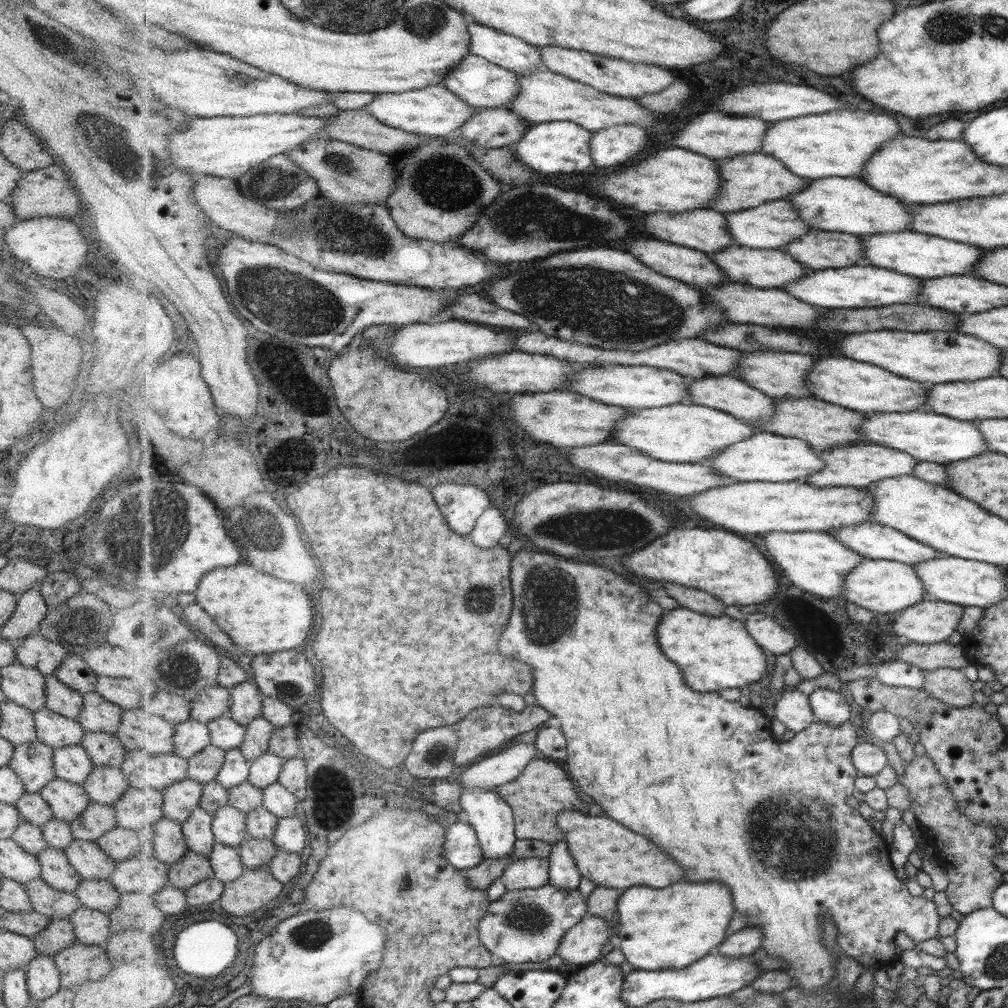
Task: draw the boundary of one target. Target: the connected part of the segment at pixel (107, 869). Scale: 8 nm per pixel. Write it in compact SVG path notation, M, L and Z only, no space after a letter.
M73 839L63 852L82 880L106 880L116 867L95 842Z

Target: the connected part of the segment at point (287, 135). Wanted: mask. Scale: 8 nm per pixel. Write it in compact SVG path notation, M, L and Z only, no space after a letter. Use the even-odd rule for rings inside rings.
M258 114L249 117L195 118L185 132L170 138L171 158L178 167L196 175L215 175L239 181L261 163L288 154L298 146L316 140L328 128L328 120L317 116Z

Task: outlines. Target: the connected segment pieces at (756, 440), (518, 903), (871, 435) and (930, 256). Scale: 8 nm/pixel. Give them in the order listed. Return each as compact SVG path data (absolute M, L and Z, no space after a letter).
M759 431L751 438L728 446L722 454L716 454L707 462L725 476L738 478L740 482L808 482L808 478L826 467L821 452L816 451L805 439L785 437L770 432Z
M549 883L540 887L528 888L523 890L506 890L502 896L493 901L488 908L488 913L480 922L480 939L492 952L495 958L509 963L514 962L542 962L545 963L549 958L560 952L561 943L573 926L580 924L585 917L590 915L588 899L577 889L562 889Z
M914 410L913 412L873 412L862 426L860 433L865 440L877 445L912 454L918 461L936 462L942 465L967 460L989 450L977 422L949 418L931 410Z
M887 232L863 237L868 264L885 267L898 273L927 278L943 278L954 274L969 275L973 264L982 259L985 250L979 247L953 242L952 240L917 232Z

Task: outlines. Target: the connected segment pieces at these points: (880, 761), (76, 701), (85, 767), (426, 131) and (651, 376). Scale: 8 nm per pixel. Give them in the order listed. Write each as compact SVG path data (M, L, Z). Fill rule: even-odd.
M863 740L852 752L852 761L861 777L876 777L890 764L888 752L878 744Z
M53 675L43 676L43 682L45 682L44 706L51 712L76 721L81 710L82 694L63 685Z
M77 744L53 748L52 761L55 776L71 784L81 785L94 767L82 746Z
M432 85L422 90L407 93L377 94L377 98L366 107L367 110L387 126L403 129L425 137L453 137L472 120L478 109L465 102L458 94L447 90L445 86Z
M616 365L606 368L584 368L576 372L568 390L626 409L663 408L689 402L690 379L677 371L661 367Z

